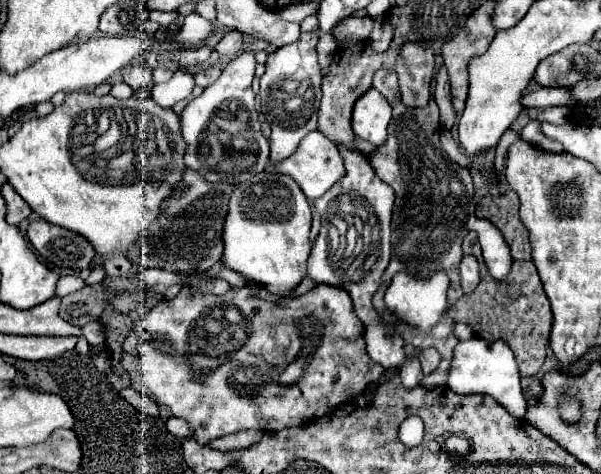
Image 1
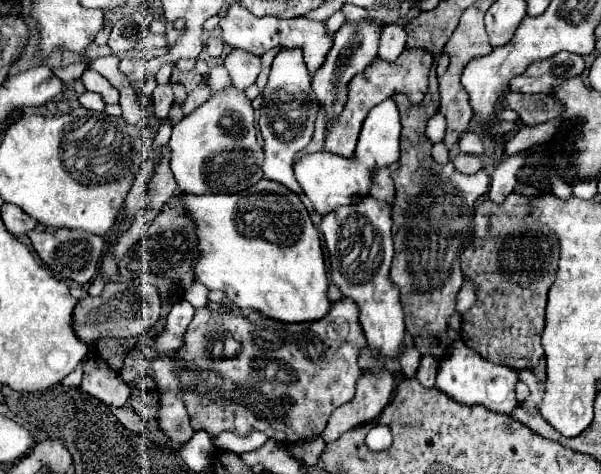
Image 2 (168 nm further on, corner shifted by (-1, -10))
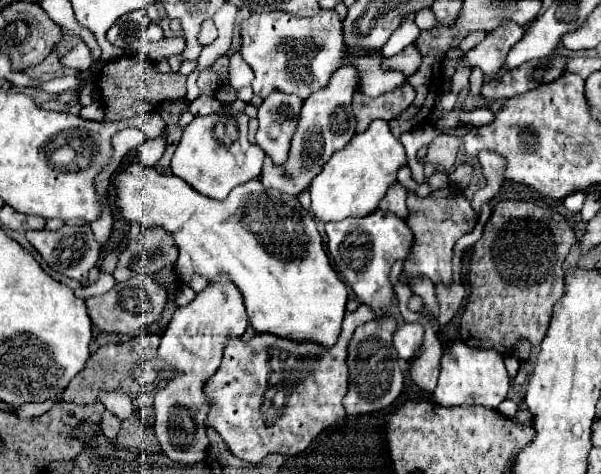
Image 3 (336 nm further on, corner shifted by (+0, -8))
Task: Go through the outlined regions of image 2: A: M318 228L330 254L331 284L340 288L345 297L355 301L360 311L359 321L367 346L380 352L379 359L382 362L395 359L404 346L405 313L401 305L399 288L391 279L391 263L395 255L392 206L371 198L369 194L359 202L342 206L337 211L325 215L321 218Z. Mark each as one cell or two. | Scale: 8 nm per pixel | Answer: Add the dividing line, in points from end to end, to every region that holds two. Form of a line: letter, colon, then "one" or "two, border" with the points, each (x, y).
A: one

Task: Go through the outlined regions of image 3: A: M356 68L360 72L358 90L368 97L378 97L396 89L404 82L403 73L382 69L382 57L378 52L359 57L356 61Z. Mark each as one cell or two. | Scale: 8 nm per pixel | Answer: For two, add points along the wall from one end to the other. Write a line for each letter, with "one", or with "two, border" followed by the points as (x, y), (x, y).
A: one

